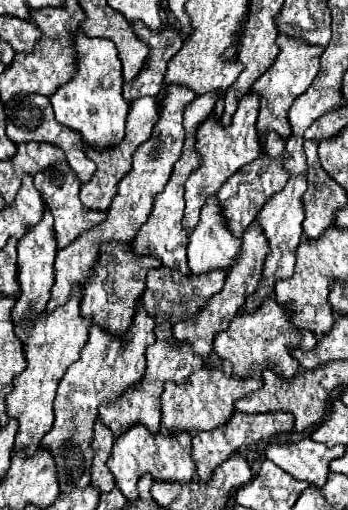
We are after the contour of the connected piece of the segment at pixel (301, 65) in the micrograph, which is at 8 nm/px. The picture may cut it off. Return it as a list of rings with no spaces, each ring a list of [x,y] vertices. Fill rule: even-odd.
[[[278,34],[276,44],[280,48],[280,54],[276,56],[274,64],[254,82],[252,92],[260,94],[260,114],[258,114],[258,136],[264,138],[266,132],[274,130],[278,132],[284,140],[290,136],[290,124],[288,124],[288,108],[298,98],[306,88],[312,84],[314,76],[318,74],[320,66],[320,56],[324,52],[322,46],[310,46],[308,42],[296,40],[296,38],[286,38],[284,34]]]

